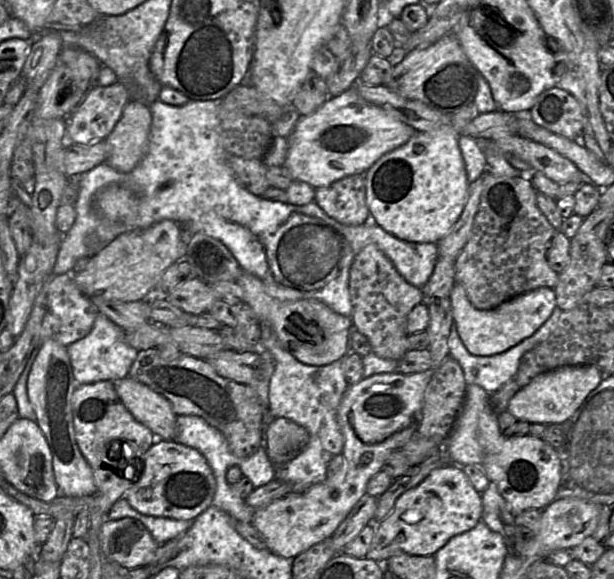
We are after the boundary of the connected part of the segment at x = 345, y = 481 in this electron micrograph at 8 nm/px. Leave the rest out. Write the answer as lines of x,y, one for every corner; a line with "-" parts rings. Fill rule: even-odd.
437,369
420,373
398,372
375,374
347,388
337,412
337,421
343,434
342,454
346,460
346,474
338,473
333,478
312,485
303,492
292,493
256,509
252,525
263,536
267,549
284,558
294,558
311,546
324,541
335,532
357,502
366,494
369,480
382,470
387,457
400,450
416,433
421,419
425,390

